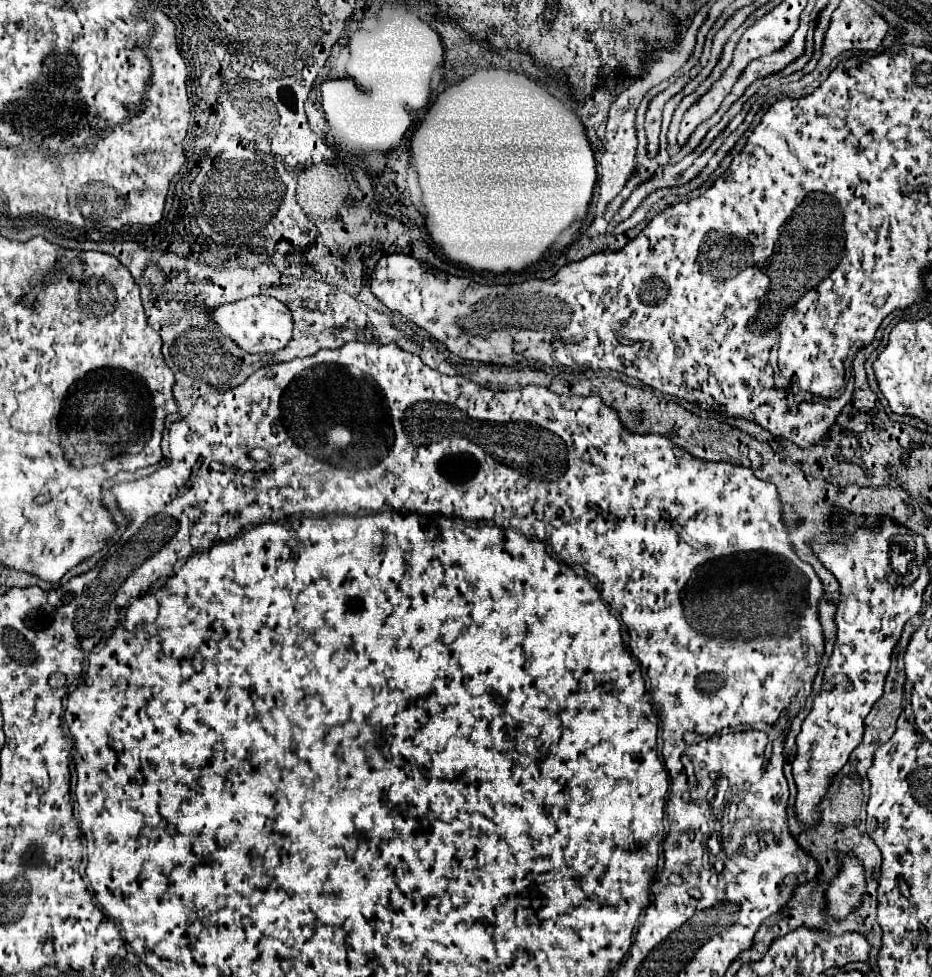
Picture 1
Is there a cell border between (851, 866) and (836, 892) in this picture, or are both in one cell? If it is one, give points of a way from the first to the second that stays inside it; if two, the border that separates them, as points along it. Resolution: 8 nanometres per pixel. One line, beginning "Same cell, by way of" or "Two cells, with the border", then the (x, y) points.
Same cell, by way of (845, 881)

